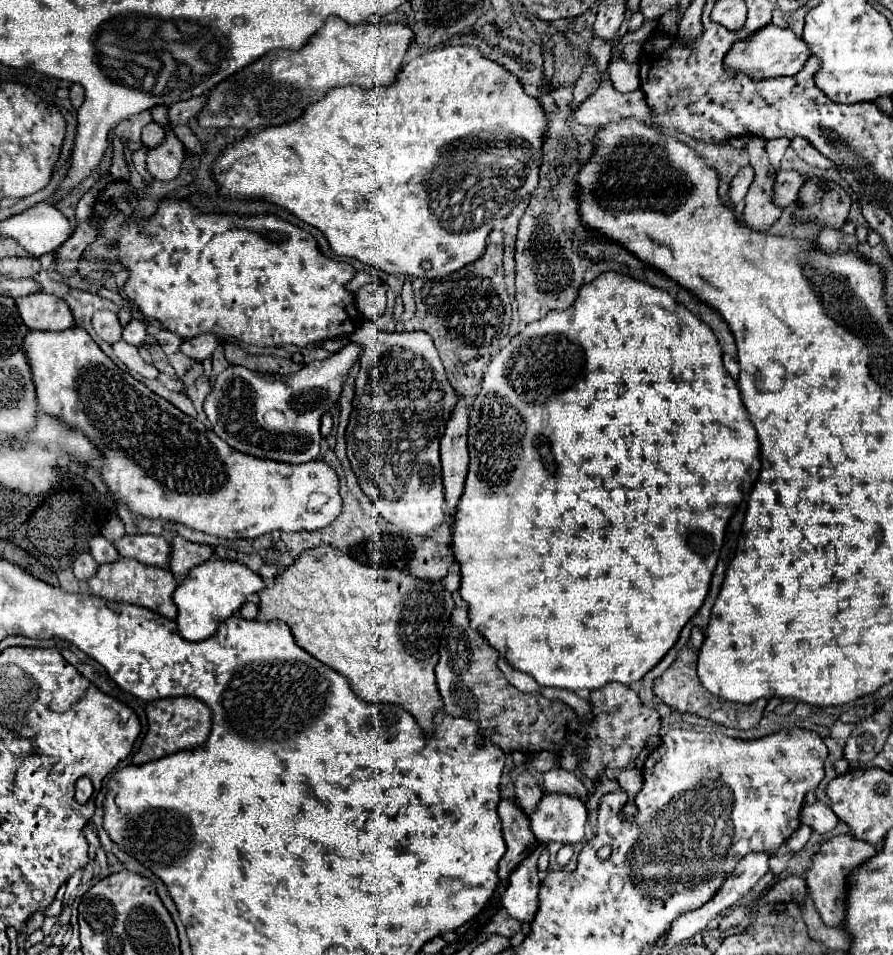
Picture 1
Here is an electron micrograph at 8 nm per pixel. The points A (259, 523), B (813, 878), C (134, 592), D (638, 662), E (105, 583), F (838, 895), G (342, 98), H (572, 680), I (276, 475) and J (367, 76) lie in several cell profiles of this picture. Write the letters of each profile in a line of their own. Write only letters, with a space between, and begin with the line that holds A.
A I
B F
C E
D H
G
J

